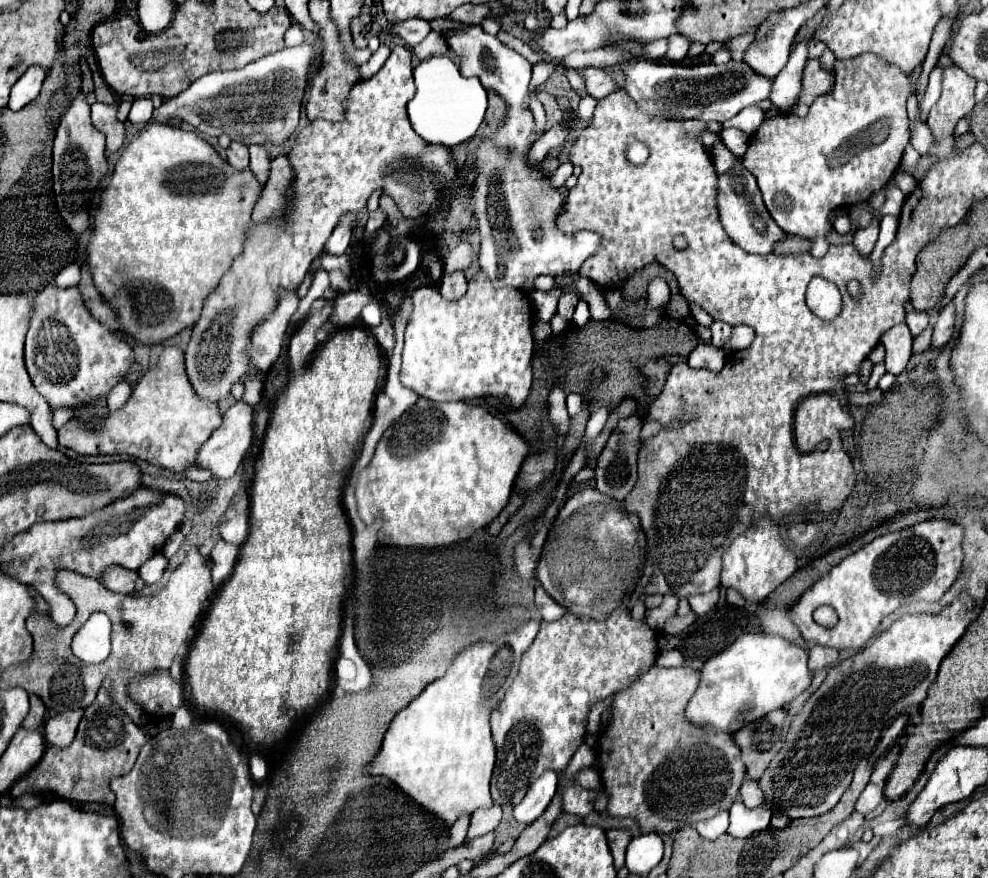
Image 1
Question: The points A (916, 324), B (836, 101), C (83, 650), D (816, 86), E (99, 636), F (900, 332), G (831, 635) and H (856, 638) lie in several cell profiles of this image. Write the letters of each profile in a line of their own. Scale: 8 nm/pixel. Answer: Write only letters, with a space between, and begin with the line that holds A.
A
B
C E
D
F
G H

